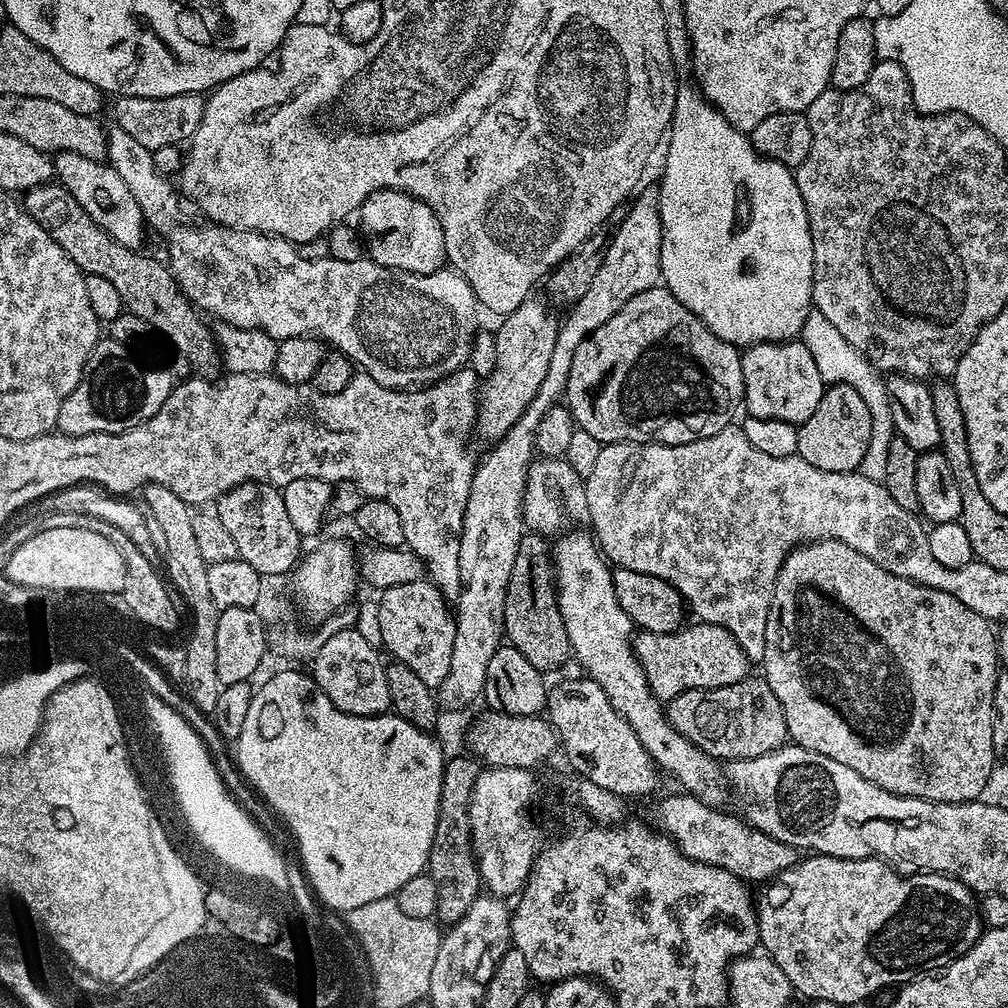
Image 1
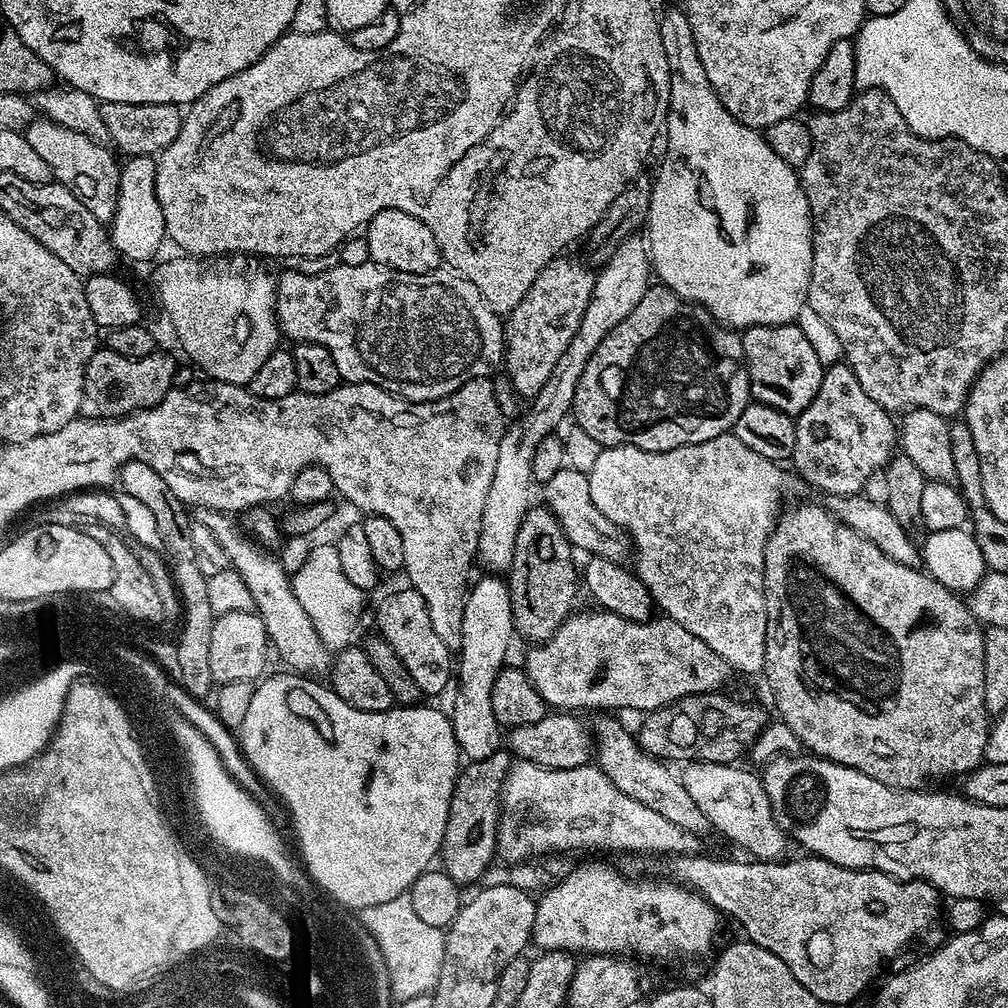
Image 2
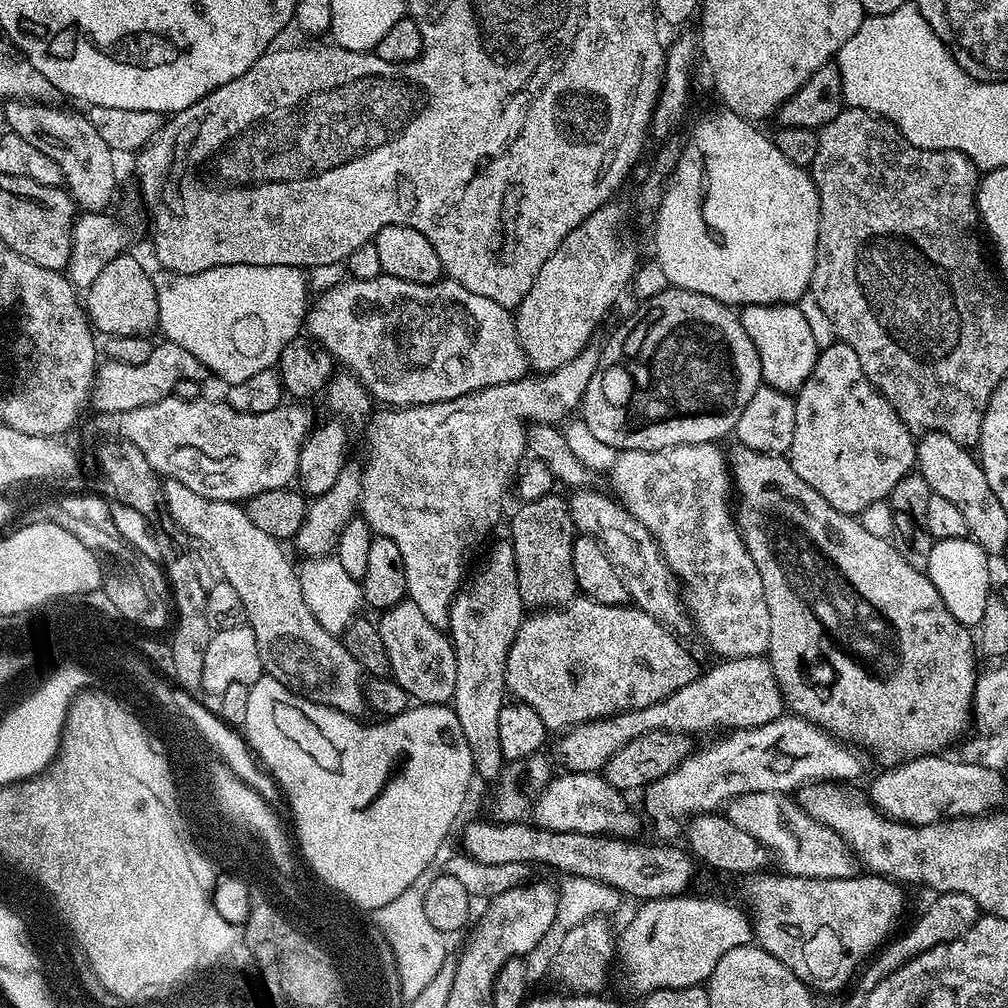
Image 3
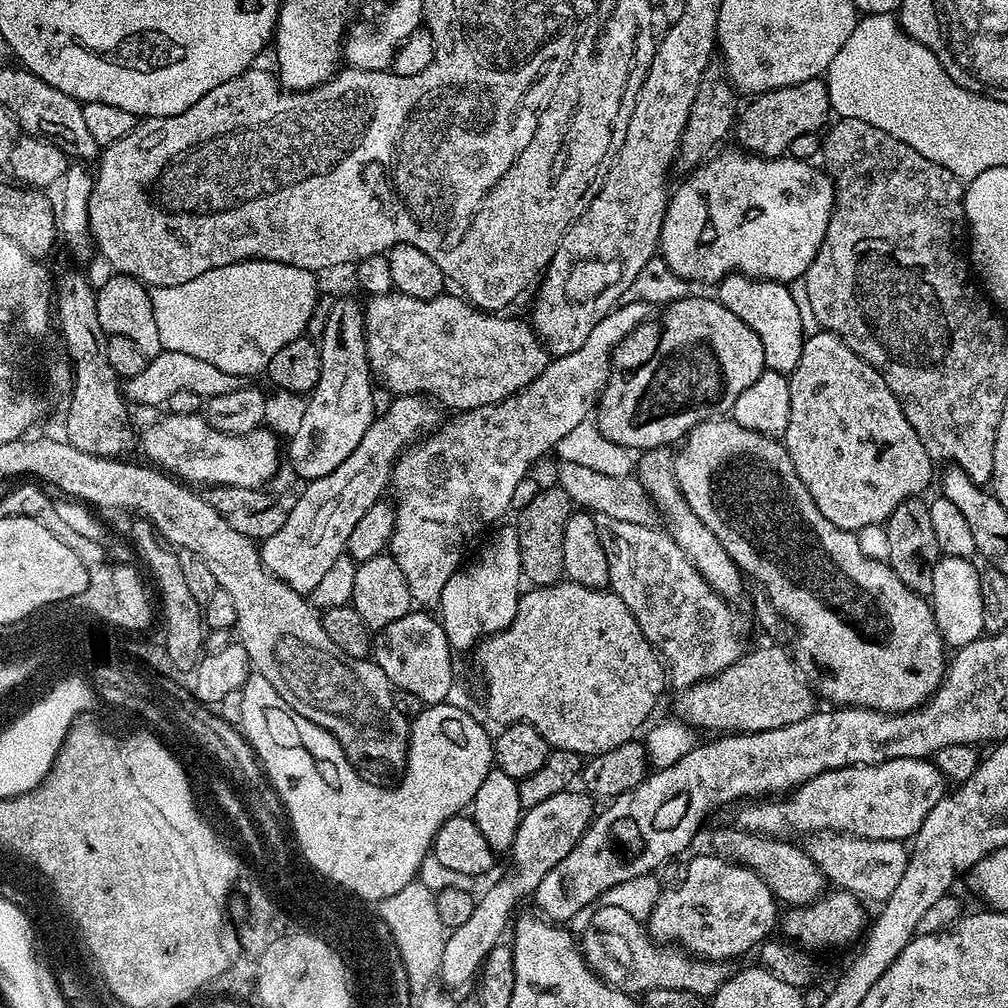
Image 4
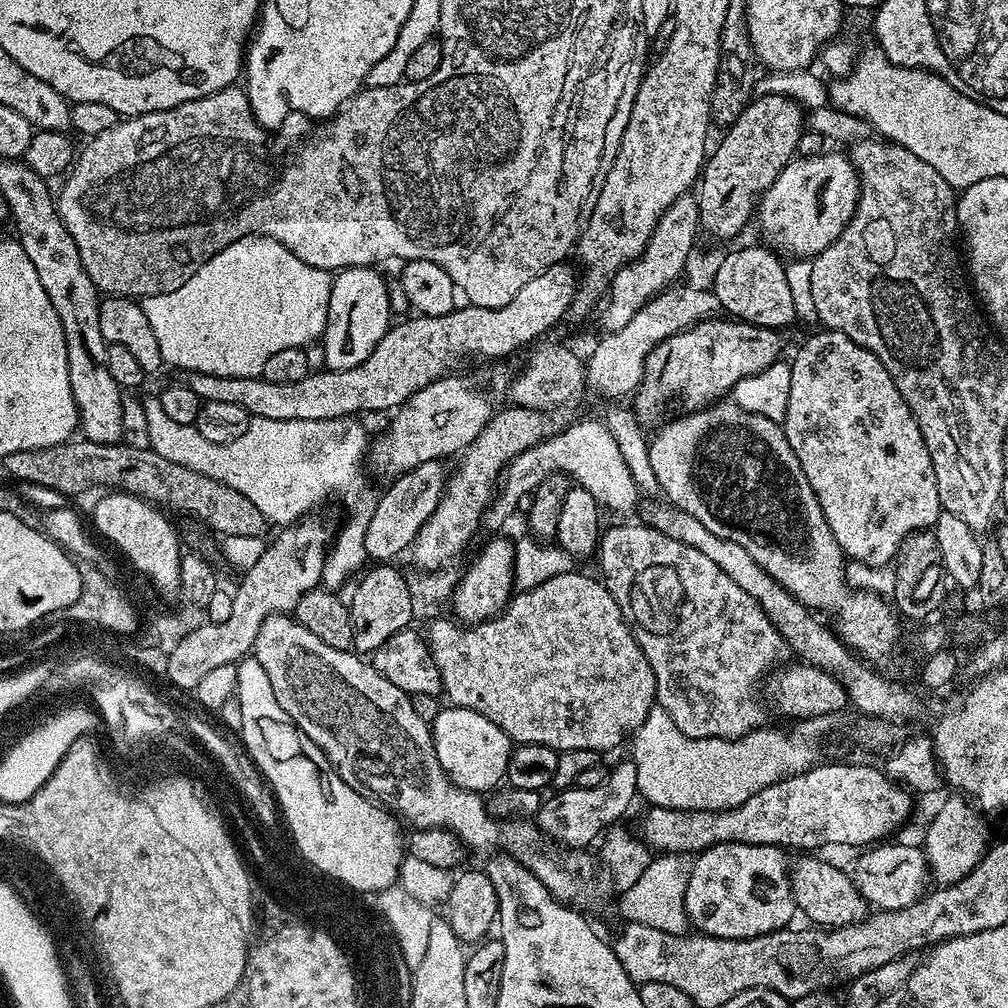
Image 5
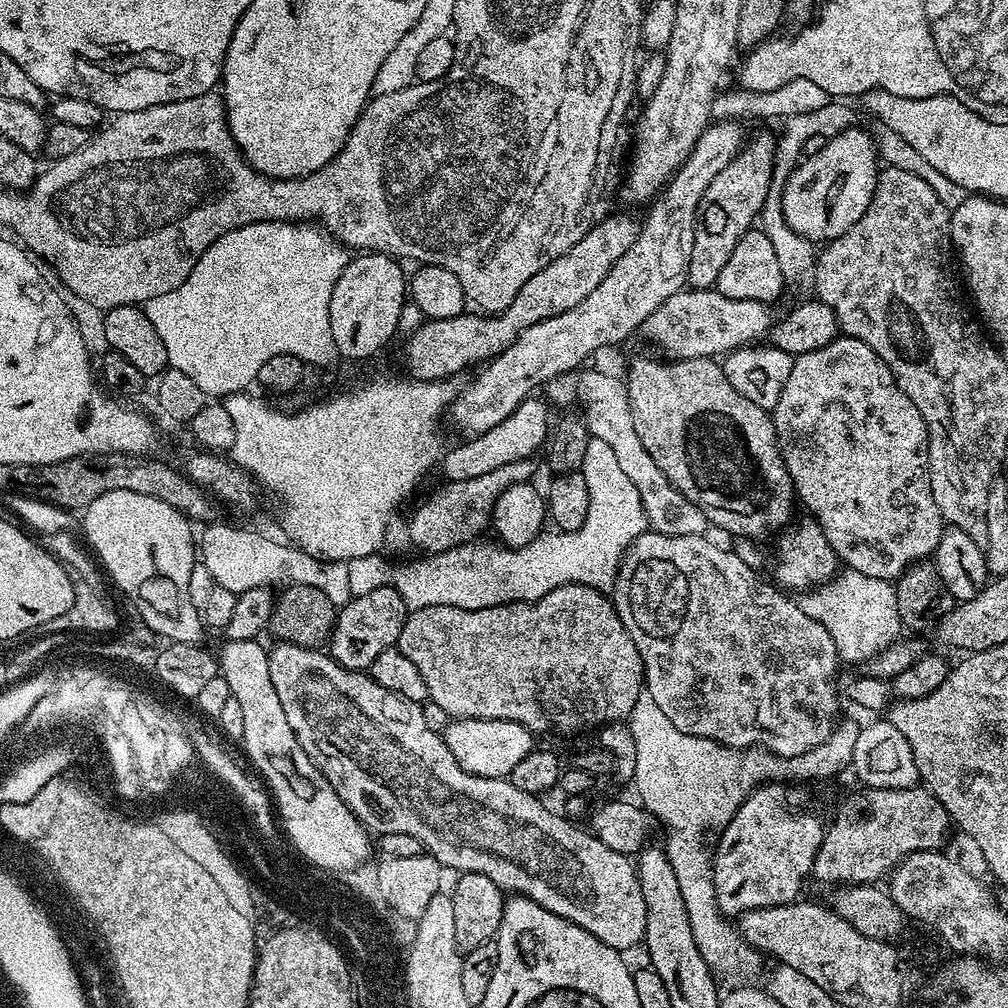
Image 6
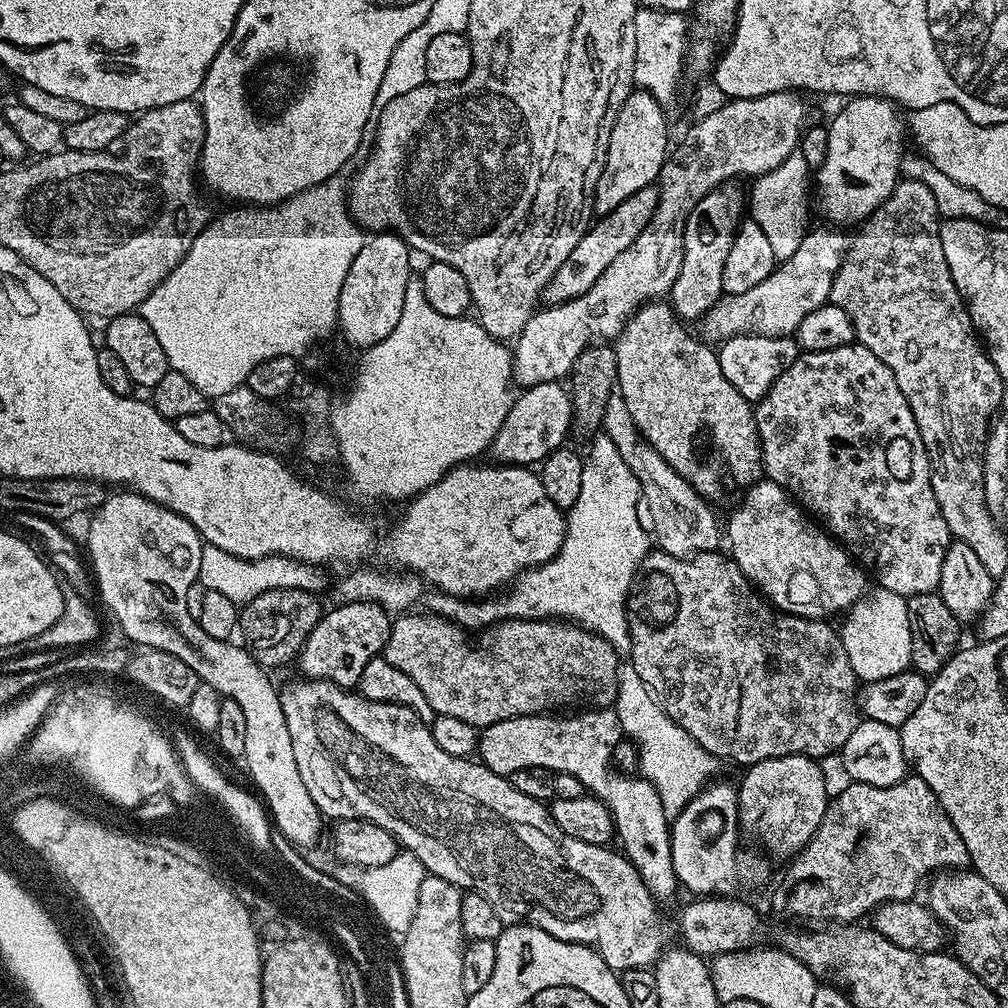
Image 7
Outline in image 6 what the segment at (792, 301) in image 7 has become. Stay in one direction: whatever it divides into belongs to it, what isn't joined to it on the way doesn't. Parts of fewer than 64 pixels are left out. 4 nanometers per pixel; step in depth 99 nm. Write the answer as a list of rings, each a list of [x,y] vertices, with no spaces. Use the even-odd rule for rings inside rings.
[[[689,287],[687,290],[675,292],[670,298],[666,298],[666,302],[662,302],[662,306],[658,306],[658,310],[654,310],[654,314],[650,314],[650,318],[646,318],[642,332],[665,352],[661,352],[665,357],[677,360],[689,360],[699,356],[720,358],[729,352],[733,352],[735,348],[752,346],[763,341],[774,323],[772,310],[769,305],[757,300],[726,298],[721,292],[712,288]]]

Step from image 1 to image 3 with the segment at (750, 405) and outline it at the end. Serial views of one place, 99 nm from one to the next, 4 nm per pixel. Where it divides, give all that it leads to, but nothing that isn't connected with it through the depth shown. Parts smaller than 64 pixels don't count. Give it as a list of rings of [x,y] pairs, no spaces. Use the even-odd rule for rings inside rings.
[[[745,304],[739,313],[742,327],[746,329],[746,334],[750,334],[754,350],[758,350],[762,366],[761,381],[779,392],[799,392],[806,378],[810,378],[810,370],[814,370],[818,355],[814,334],[806,323],[806,314],[802,314],[796,304]]]

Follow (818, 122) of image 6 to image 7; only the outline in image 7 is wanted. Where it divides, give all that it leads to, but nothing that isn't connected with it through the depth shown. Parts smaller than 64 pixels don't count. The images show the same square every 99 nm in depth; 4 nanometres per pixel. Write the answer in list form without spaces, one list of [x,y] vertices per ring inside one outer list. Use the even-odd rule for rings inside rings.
[[[797,148],[791,152],[785,162],[782,162],[781,166],[767,171],[764,175],[755,177],[751,184],[753,186],[751,190],[748,190],[746,200],[749,217],[756,221],[762,231],[765,232],[765,237],[773,249],[776,260],[779,262],[790,258],[798,250],[798,247],[802,244],[802,238],[810,228],[810,223],[808,224],[808,200],[810,204],[812,170],[806,166],[806,158],[802,156],[800,150]]]

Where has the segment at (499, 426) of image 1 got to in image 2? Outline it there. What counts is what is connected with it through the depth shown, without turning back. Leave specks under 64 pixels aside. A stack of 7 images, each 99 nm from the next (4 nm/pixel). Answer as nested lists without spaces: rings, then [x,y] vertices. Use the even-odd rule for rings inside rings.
[[[561,254],[551,260],[538,274],[538,278],[532,280],[522,302],[518,302],[518,306],[507,313],[504,364],[508,368],[507,379],[511,381],[517,397],[531,398],[538,394],[538,390],[542,390],[542,386],[546,386],[550,374],[554,374],[554,366],[558,366],[558,358],[566,354],[570,338],[578,334],[578,322],[582,322],[582,314],[586,314],[597,273],[583,259],[575,260],[568,255]]]

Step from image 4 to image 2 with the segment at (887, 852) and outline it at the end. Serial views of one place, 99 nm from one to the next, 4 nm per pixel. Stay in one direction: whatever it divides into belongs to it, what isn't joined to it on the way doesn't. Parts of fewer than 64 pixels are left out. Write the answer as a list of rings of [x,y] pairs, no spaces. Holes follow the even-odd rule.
[[[688,763],[692,764],[679,773],[680,781],[686,786],[686,794],[694,798],[694,806],[706,814],[709,825],[738,847],[745,848],[749,857],[769,862],[783,861],[790,840],[774,818],[761,777],[736,764]]]

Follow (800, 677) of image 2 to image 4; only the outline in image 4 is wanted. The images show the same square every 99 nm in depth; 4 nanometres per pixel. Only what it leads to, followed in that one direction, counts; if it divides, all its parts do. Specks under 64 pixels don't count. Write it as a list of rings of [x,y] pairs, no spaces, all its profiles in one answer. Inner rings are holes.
[[[717,418],[689,432],[679,448],[680,453],[674,456],[676,481],[692,512],[722,542],[735,564],[764,586],[767,599],[784,620],[800,628],[795,662],[811,677],[815,691],[824,695],[829,705],[909,712],[940,689],[946,671],[946,645],[931,603],[910,590],[887,562],[864,554],[857,533],[834,526],[818,510],[777,437],[738,426],[731,418]]]

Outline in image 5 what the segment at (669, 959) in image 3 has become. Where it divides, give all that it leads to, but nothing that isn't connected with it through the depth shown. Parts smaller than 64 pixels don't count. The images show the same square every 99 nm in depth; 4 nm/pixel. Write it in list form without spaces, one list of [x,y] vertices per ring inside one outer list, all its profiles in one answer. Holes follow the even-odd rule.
[[[742,842],[716,844],[713,848],[707,848],[705,852],[699,853],[691,861],[684,895],[684,914],[691,927],[693,924],[693,929],[699,930],[705,936],[715,936],[718,939],[750,939],[787,929],[793,923],[791,920],[798,916],[796,899],[792,893],[788,856],[789,853],[778,845]]]

